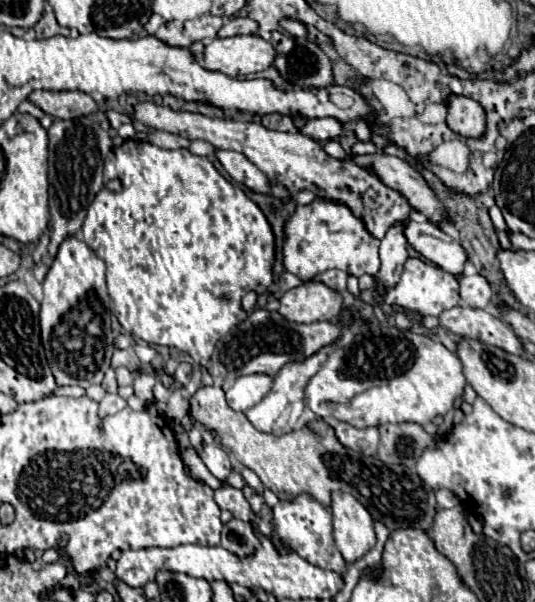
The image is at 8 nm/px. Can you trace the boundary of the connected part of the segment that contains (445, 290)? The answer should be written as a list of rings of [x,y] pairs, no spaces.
[[[409,258],[405,262],[399,284],[385,292],[385,302],[391,306],[401,306],[405,310],[415,310],[423,316],[427,316],[427,314],[439,316],[439,312],[461,304],[461,296],[459,296],[459,284],[449,272],[443,272],[439,266],[435,266],[431,262]]]

